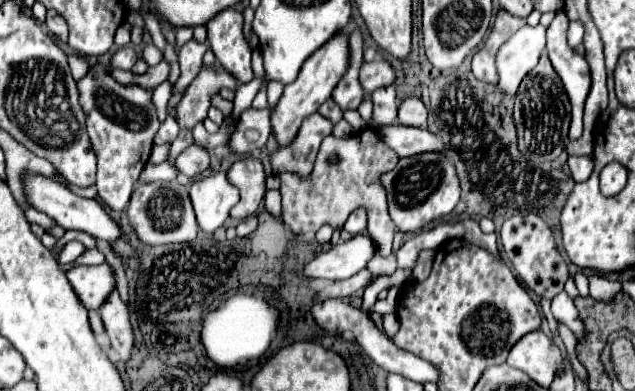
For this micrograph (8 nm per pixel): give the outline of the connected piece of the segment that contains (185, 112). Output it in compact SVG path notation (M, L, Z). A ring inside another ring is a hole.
M202 66L200 74L188 86L184 98L178 104L178 126L180 128L194 128L196 122L206 120L208 108L212 106L212 96L220 92L222 86L230 86L236 90L236 78L226 74L222 66L206 68Z

